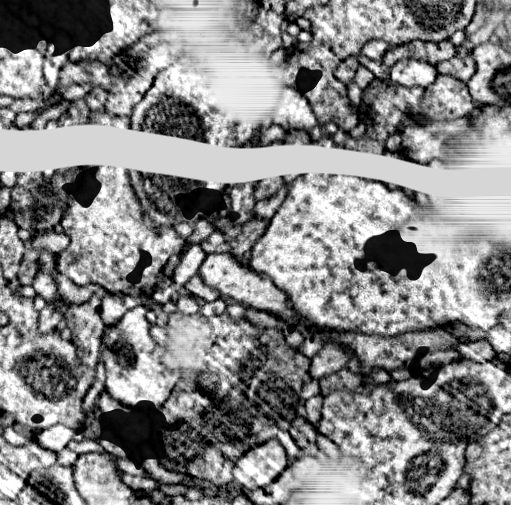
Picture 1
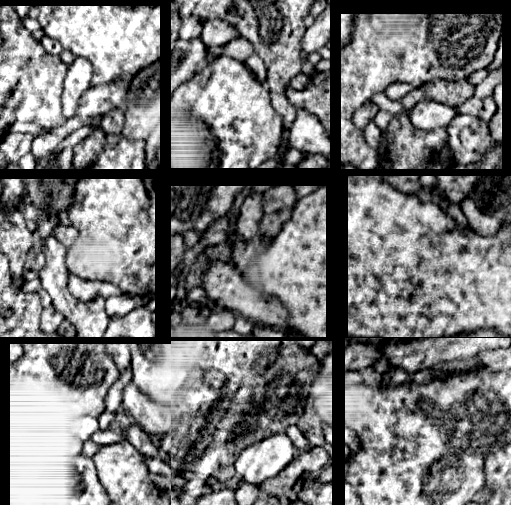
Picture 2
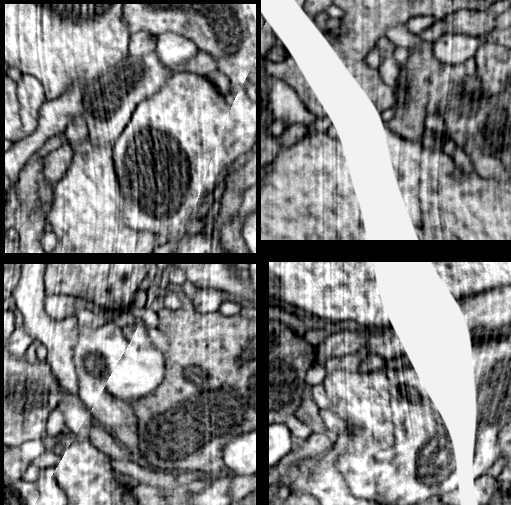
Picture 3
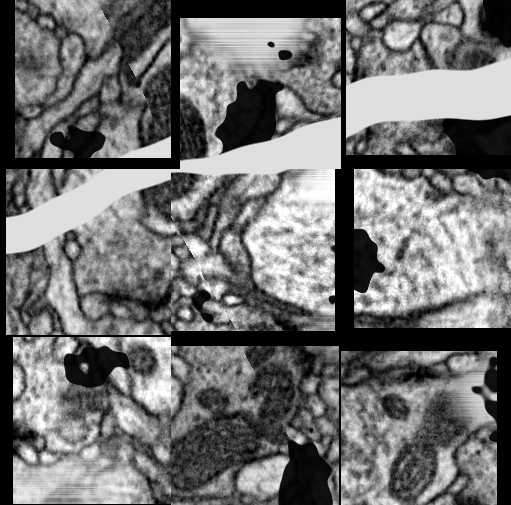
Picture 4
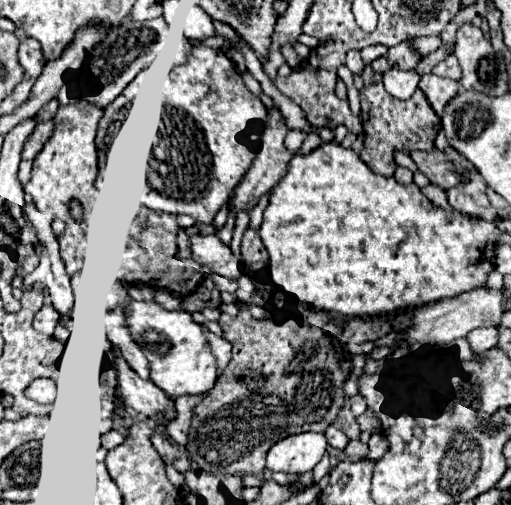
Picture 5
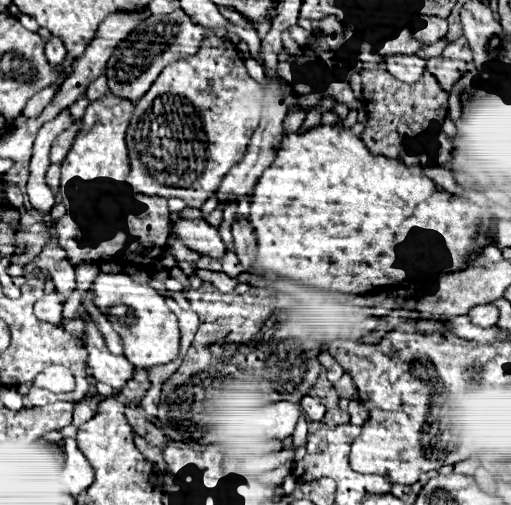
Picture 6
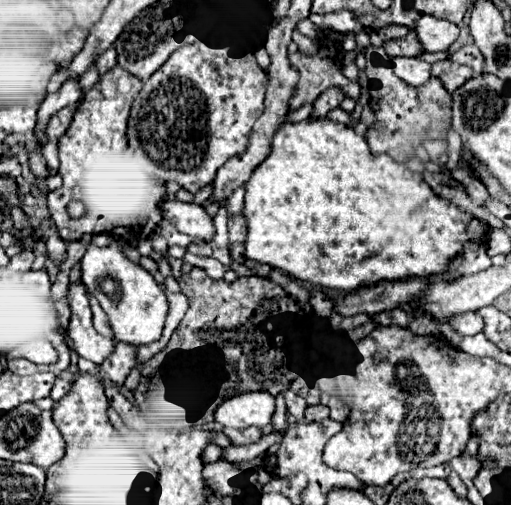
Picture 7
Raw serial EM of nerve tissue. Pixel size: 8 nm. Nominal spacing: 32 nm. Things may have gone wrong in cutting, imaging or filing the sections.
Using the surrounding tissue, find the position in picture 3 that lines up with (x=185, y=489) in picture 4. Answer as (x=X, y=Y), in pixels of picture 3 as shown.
(x=167, y=460)

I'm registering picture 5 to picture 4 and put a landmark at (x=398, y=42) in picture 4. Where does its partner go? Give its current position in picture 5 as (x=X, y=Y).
(x=400, y=89)

